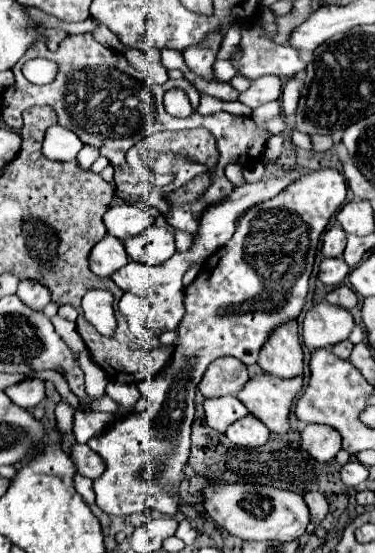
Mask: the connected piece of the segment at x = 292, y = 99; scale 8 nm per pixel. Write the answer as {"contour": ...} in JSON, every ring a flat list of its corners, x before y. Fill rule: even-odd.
{"contour":[[293,77,283,85,283,93,281,93,281,105,283,105,283,113,289,117,299,101,299,89,301,89,301,79]]}

